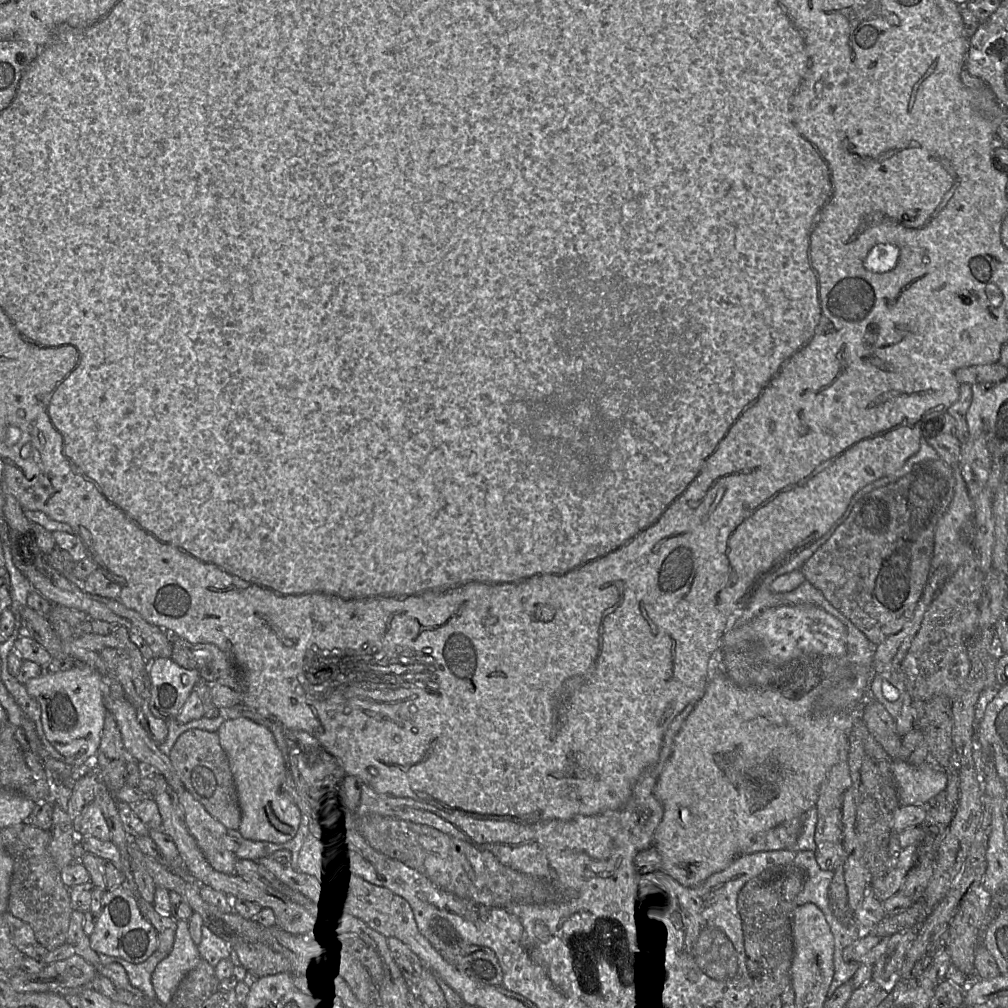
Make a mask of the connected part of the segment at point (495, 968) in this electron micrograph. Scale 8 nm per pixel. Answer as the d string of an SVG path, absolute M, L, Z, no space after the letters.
M432 918L425 937L447 963L472 980L486 985L502 985L503 972L494 951L485 946L462 944L445 918Z

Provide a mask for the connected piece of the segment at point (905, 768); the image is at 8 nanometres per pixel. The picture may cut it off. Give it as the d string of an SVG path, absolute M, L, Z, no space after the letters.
M894 760L892 772L899 805L926 805L947 786L944 769L928 760L921 765Z

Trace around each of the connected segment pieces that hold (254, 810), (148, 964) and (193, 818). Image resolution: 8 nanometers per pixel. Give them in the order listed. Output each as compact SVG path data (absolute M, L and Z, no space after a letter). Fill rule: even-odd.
M247 718L227 719L218 729L220 745L228 757L235 781L241 821L238 830L246 839L283 844L297 833L301 812L284 792L287 767L272 732Z
M156 950L148 959L139 964L133 964L122 958L104 954L98 954L98 957L102 964L116 963L121 965L126 971L130 984L134 988L138 989L144 997L156 999L151 977L158 963L167 955Z
M187 789L177 791L176 794L184 812L187 829L196 840L207 862L219 872L235 874L238 858L222 844L223 837L228 835L228 829L217 821Z

